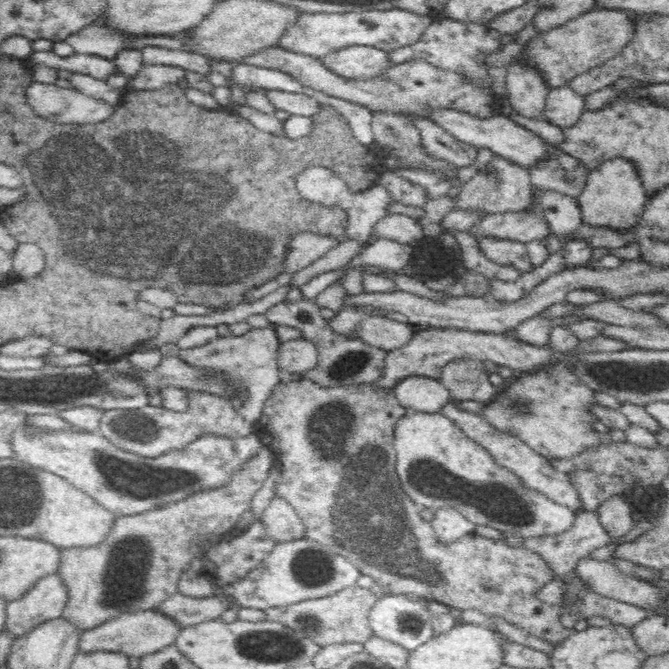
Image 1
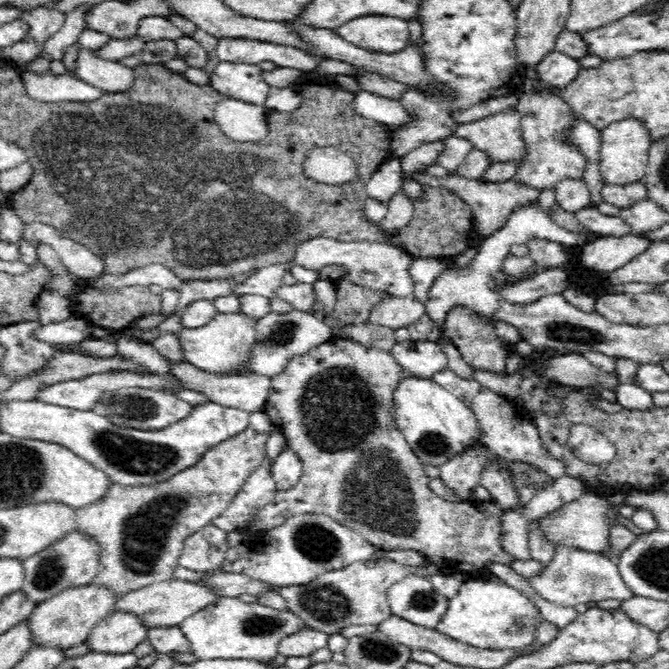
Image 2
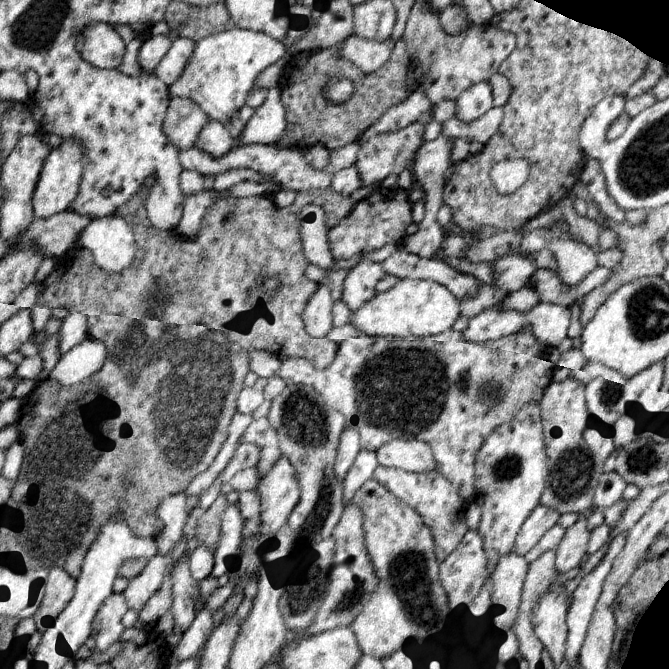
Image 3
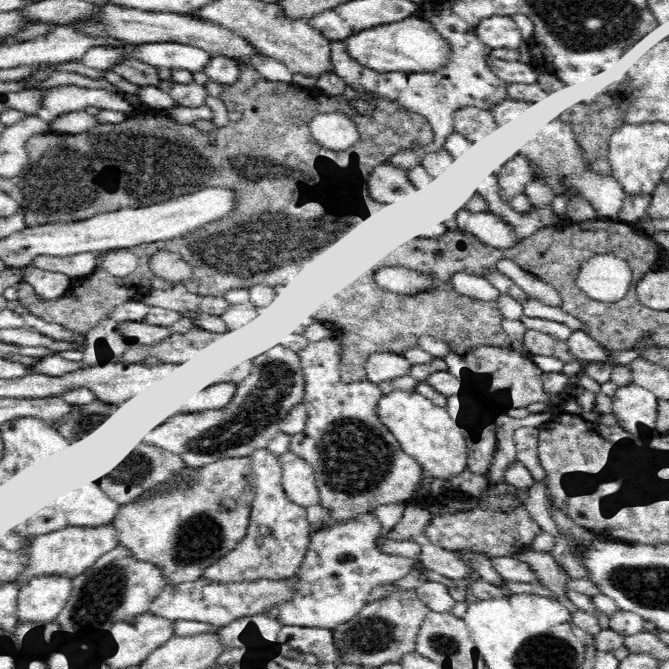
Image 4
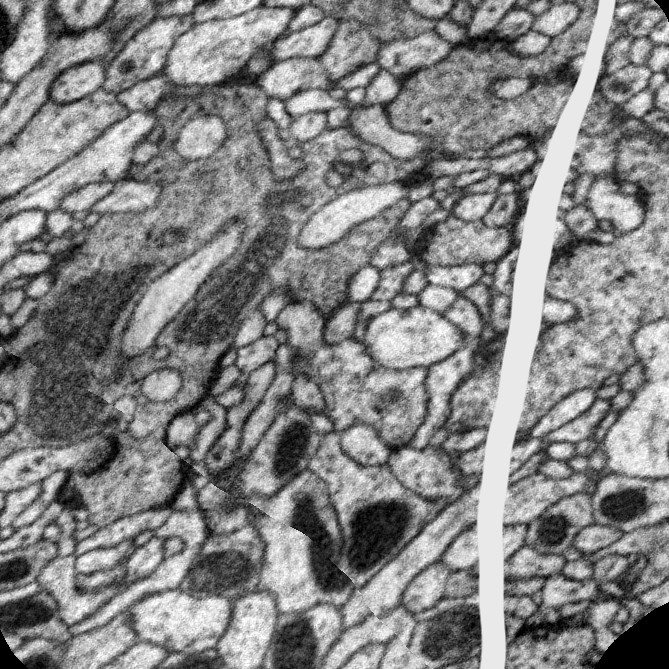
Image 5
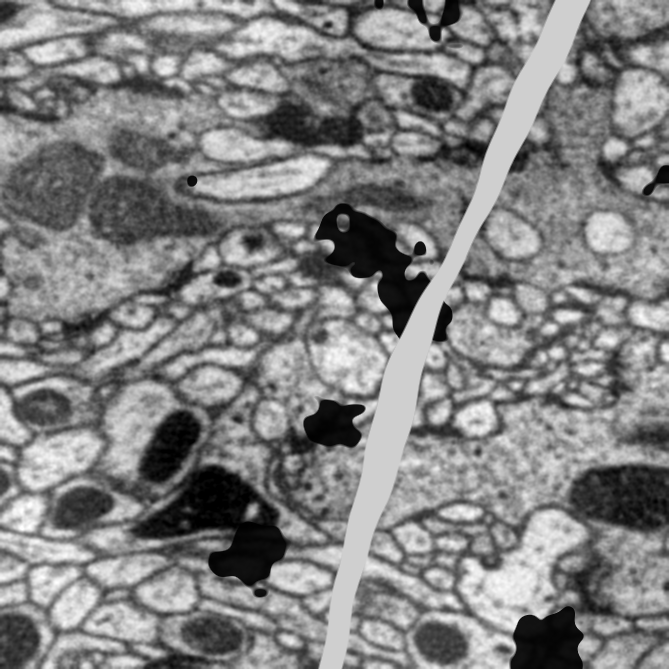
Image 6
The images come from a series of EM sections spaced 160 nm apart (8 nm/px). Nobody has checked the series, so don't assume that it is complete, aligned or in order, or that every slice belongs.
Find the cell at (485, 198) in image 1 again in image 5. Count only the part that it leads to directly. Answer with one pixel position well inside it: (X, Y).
(287, 78)

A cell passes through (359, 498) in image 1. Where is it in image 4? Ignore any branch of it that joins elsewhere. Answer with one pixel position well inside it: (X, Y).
(359, 466)

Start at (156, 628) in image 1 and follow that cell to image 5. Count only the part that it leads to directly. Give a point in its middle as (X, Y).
(422, 594)

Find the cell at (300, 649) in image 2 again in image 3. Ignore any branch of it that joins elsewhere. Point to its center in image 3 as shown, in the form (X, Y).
(569, 553)

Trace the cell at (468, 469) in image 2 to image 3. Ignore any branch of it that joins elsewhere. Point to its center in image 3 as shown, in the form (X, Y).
(402, 264)

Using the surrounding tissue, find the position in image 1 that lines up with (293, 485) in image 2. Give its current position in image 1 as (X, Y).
(287, 509)

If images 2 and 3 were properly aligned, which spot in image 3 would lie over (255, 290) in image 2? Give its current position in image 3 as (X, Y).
(253, 416)

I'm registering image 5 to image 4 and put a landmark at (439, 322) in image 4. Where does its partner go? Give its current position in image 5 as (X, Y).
(374, 245)

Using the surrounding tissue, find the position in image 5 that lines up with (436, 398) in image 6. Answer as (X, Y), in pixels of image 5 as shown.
(455, 322)

